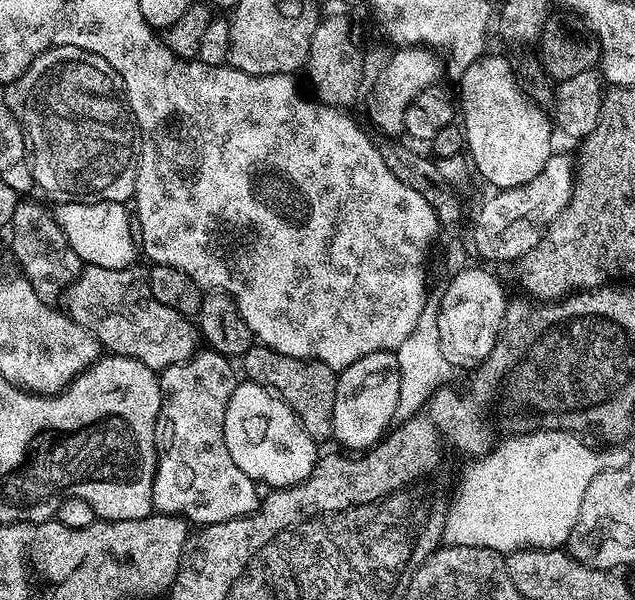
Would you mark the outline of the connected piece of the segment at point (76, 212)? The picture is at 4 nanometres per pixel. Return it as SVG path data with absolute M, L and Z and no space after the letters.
M64 201L58 206L57 216L59 226L67 236L69 247L78 255L84 265L130 269L136 264L137 233L133 228L132 214L127 213L124 202L69 203Z

